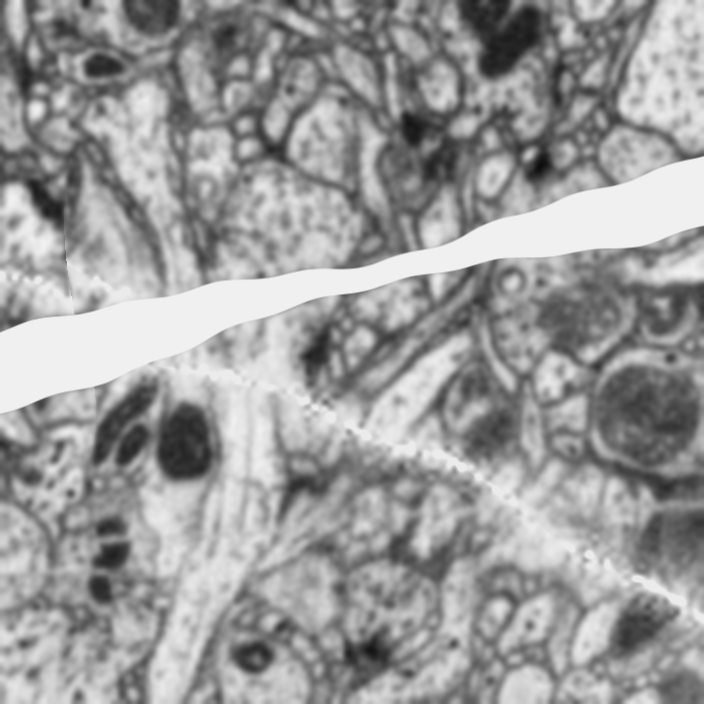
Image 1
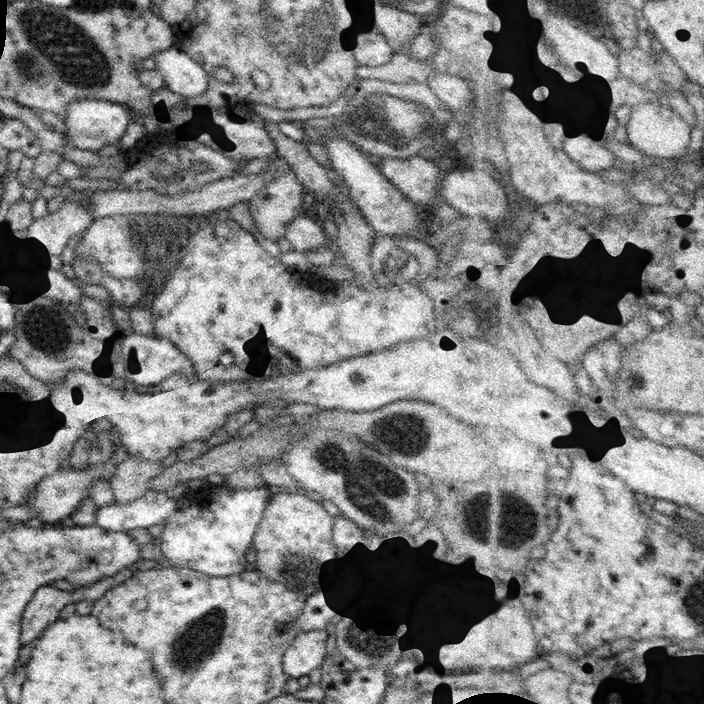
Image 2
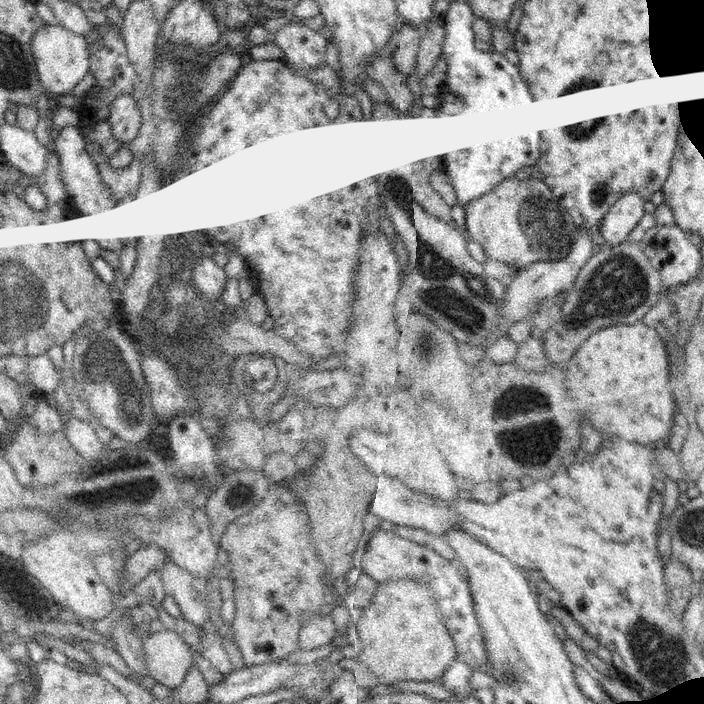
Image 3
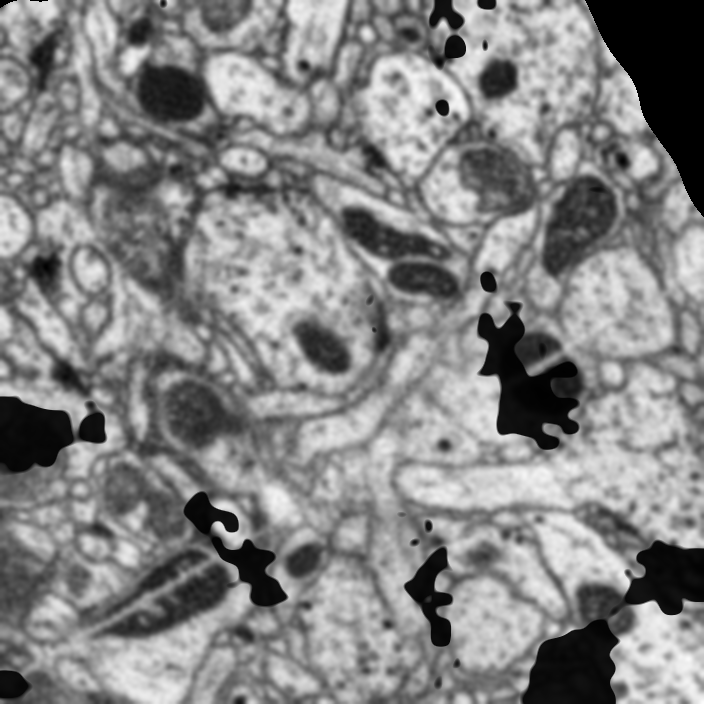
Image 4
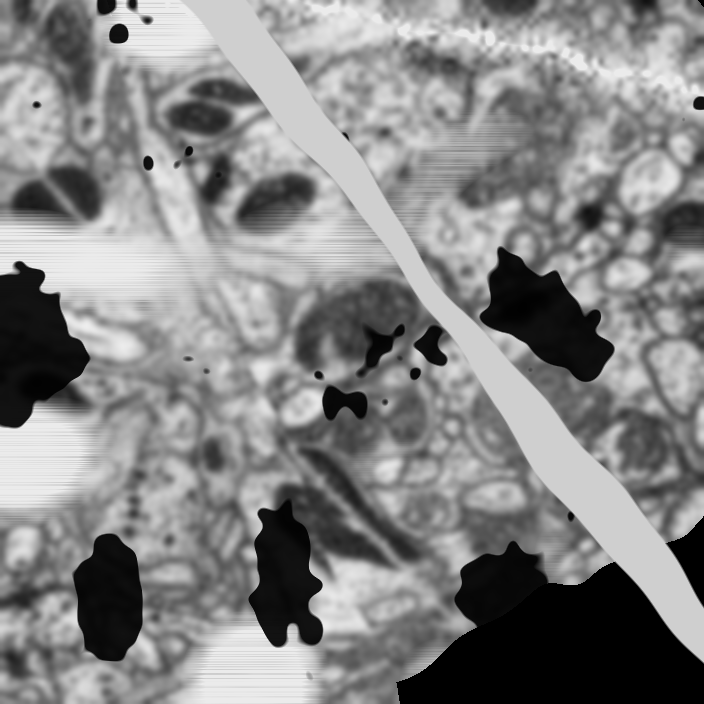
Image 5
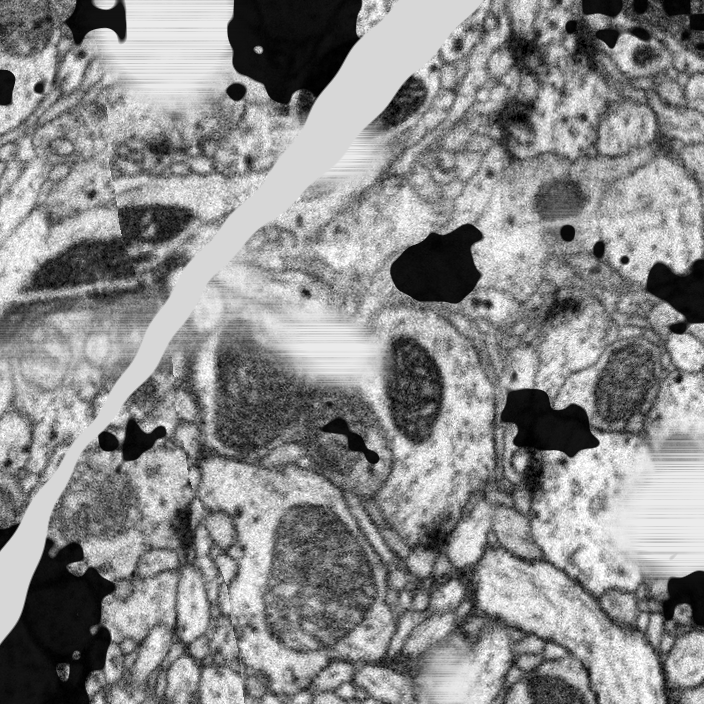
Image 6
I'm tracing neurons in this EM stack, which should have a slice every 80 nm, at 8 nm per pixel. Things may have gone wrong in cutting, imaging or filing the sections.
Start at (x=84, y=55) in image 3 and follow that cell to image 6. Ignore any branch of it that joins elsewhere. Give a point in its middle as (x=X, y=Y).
(x=226, y=703)

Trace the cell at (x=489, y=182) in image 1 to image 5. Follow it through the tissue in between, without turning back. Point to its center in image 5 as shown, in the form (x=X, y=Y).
(x=624, y=273)

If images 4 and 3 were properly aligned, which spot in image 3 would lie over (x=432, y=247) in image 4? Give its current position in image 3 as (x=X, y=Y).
(x=462, y=273)

